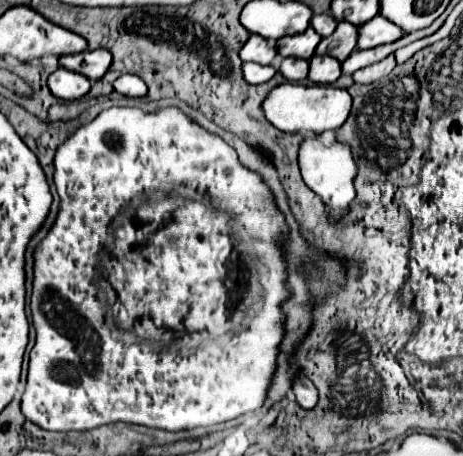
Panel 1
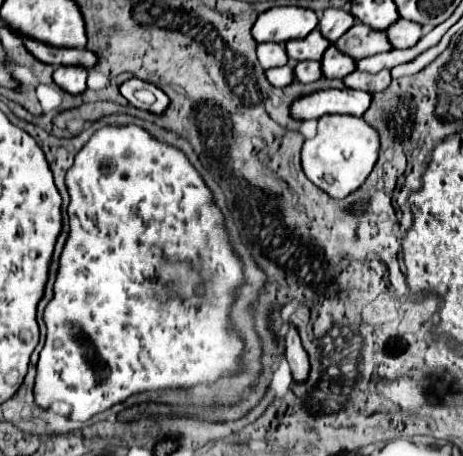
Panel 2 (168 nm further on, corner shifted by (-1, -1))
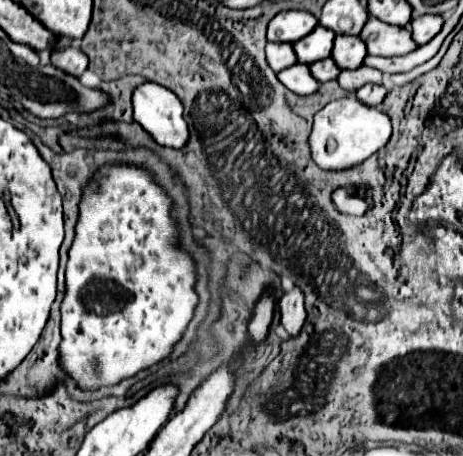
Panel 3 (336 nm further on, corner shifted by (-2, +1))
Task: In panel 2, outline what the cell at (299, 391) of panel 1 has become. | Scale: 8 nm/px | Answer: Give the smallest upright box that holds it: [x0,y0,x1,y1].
[284,327,310,383]

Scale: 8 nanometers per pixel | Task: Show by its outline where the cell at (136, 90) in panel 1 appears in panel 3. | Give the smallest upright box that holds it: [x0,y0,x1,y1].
[133,83,189,149]

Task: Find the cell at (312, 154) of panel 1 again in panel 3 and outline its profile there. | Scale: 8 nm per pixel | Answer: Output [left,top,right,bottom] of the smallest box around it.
[309,95,391,169]

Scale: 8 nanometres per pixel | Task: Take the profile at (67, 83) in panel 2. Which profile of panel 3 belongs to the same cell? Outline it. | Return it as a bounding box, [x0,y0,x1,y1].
[51,39,87,77]

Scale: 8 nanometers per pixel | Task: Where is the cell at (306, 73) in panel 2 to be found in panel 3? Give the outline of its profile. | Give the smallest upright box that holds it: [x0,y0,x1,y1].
[309,57,341,83]

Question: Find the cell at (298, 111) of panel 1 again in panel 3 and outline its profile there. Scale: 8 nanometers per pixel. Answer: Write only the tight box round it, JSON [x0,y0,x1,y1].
[357,83,387,105]

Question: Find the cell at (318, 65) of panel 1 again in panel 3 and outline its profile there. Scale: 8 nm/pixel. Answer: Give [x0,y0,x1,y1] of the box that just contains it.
[331,35,367,69]

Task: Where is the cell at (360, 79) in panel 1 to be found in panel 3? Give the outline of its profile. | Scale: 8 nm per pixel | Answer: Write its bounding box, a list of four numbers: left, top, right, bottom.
[337,65,381,93]

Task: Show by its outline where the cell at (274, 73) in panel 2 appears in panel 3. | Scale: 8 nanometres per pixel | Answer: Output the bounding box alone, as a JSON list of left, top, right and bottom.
[279,63,319,95]

